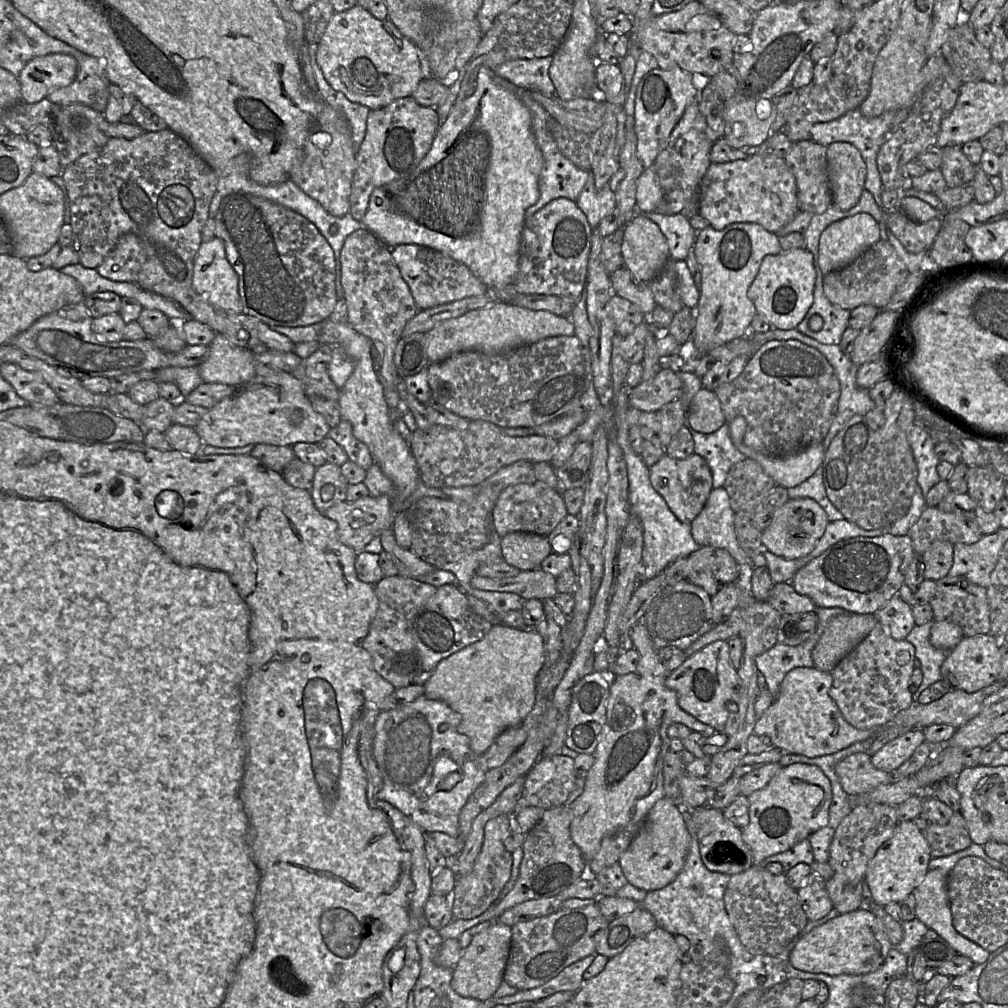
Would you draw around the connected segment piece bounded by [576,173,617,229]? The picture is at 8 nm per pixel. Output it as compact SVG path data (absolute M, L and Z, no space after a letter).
M591 173L584 189L576 200L576 204L585 214L593 229L596 229L602 219L611 214L617 207L616 195L611 191L609 182L603 189L597 191Z

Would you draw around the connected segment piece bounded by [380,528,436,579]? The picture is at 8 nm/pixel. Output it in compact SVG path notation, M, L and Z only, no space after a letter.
M392 528L383 530L380 539L383 550L390 554L399 575L416 579L416 577L427 575L436 569L435 566L414 554L410 548L401 547L394 537Z

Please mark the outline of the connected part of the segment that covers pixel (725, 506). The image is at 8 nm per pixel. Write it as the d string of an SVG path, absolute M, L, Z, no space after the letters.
M724 487L712 489L705 506L690 525L691 535L700 546L727 550L739 566L750 563L751 558L737 541L734 512Z

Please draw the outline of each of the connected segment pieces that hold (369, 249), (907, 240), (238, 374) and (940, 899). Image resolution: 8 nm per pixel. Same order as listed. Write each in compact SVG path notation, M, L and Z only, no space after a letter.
M366 227L348 235L341 249L341 285L349 324L372 342L382 345L382 366L378 371L384 397L391 412L403 412L397 392L400 376L394 362L394 349L407 322L419 311L410 288L395 264L391 248Z
M901 210L887 214L887 228L910 253L929 251L942 226L940 218L925 223L911 221Z
M217 333L208 345L208 354L198 368L202 382L224 383L234 387L257 375L254 353L233 344L221 333Z
M942 869L928 870L919 882L913 892L916 896L916 918L946 940L959 955L970 958L975 965L982 964L989 958L990 952L959 934L952 924L951 905L948 897L948 875Z

